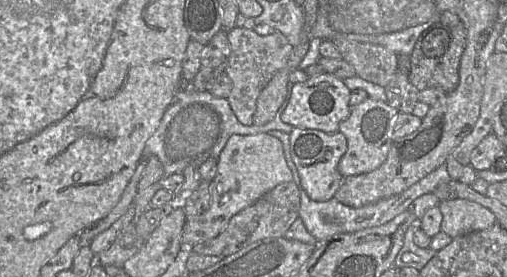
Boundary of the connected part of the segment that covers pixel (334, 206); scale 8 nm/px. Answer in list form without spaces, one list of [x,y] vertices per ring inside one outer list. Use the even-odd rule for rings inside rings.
[[[271,130],[268,133],[279,139],[282,143],[285,160],[293,175],[293,181],[300,189],[299,217],[303,221],[307,231],[317,240],[317,242],[327,240],[328,238],[336,234],[353,233],[363,229],[384,225],[387,222],[394,219],[399,214],[401,214],[402,212],[404,212],[405,210],[407,210],[409,205],[416,198],[426,193],[432,193],[435,187],[437,187],[441,183],[449,182],[451,180],[446,165],[443,164],[428,175],[426,175],[424,178],[410,186],[405,191],[359,208],[352,208],[346,206],[334,197],[323,202],[314,201],[309,198],[309,196],[301,186],[297,168],[294,162],[292,161],[290,155],[289,134],[279,130]]]

